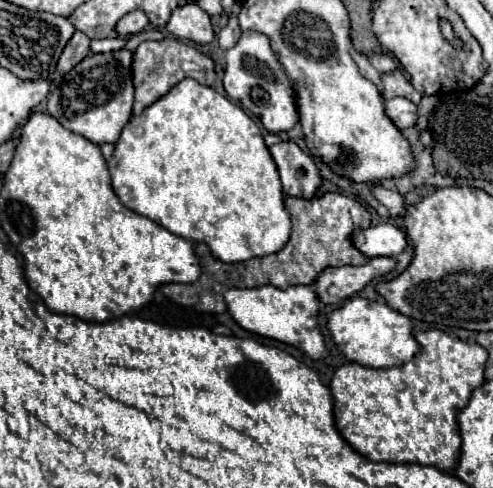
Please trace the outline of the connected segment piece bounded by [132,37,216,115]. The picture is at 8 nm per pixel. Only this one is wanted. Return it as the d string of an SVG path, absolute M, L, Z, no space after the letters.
M164 37L162 41L142 41L132 53L132 83L134 83L134 107L132 113L140 115L148 105L164 97L176 83L192 77L202 85L214 85L214 61L192 45L178 41L176 37Z

